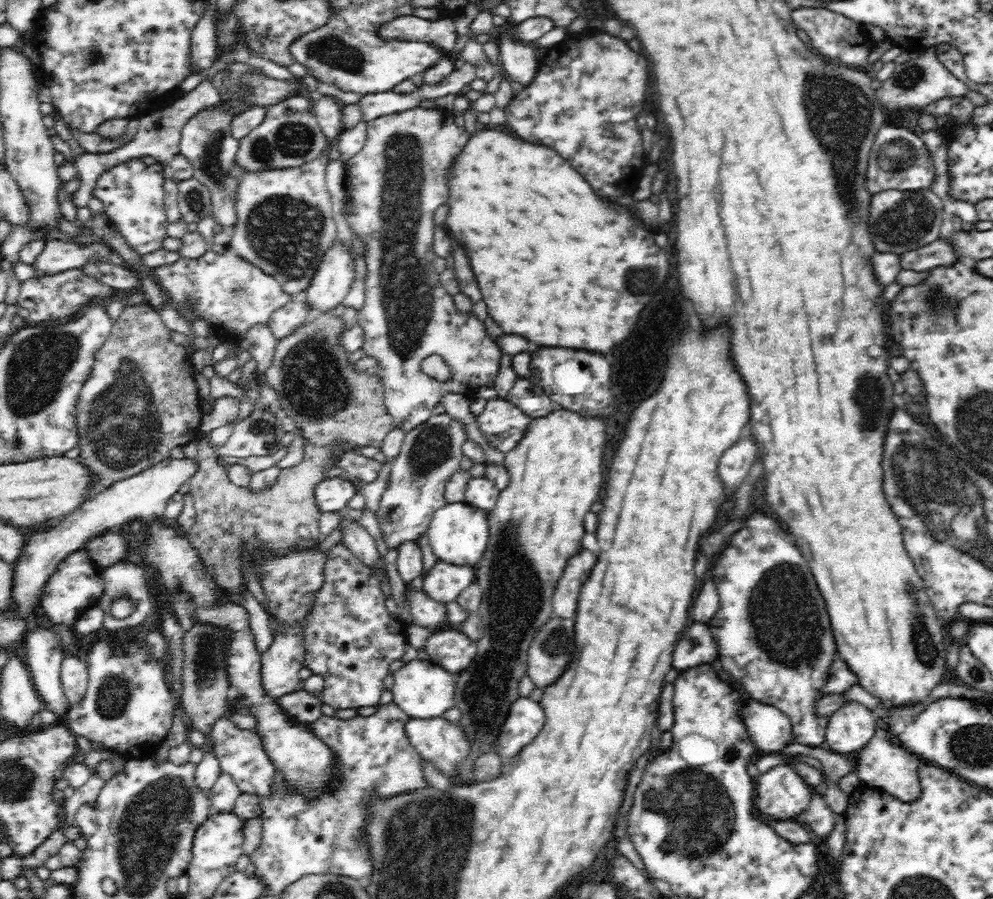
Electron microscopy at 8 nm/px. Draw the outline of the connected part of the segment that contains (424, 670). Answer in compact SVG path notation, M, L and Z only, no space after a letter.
M410 660L404 663L394 675L391 692L393 702L412 718L438 718L448 709L455 708L456 675L430 660Z

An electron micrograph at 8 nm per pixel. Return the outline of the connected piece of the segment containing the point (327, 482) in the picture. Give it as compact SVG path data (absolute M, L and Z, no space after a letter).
M339 475L324 479L315 490L315 497L322 512L344 510L350 499L358 494L357 485Z

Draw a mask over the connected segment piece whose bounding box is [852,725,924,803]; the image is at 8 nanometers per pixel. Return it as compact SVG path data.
M883 725L877 726L874 738L865 744L860 752L852 756L858 759L855 773L863 784L878 788L904 803L914 802L920 798L922 787L919 768L924 762L901 744L891 743Z

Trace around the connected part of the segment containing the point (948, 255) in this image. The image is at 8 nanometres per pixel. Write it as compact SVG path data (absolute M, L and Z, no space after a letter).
M945 235L926 246L901 254L900 260L903 269L916 272L924 272L939 266L949 267L958 261L964 261Z

